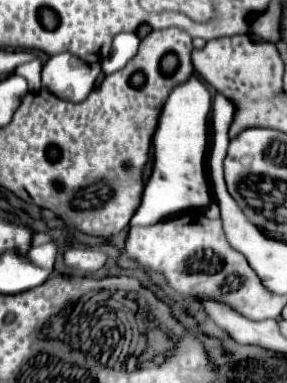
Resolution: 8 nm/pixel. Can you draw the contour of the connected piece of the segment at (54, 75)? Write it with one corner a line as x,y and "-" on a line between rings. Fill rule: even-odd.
72,54
48,58
42,70
42,88
70,102
82,102
100,74
100,64
86,64

